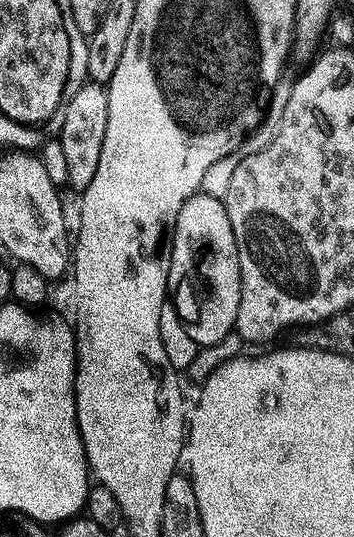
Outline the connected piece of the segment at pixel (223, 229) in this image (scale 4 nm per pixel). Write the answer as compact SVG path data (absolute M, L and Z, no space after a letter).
M204 195L192 197L183 207L183 211L179 211L177 227L173 230L171 238L171 248L173 251L173 262L169 272L171 304L177 308L179 319L187 327L187 335L195 339L198 347L223 343L223 339L237 328L241 302L239 247L235 239L235 227L231 227L231 219L225 210L224 201Z

